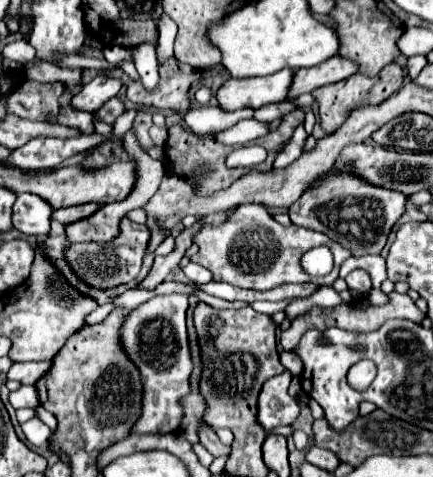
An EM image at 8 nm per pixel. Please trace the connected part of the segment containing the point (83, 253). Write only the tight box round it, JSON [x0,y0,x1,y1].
[67,217,151,287]

